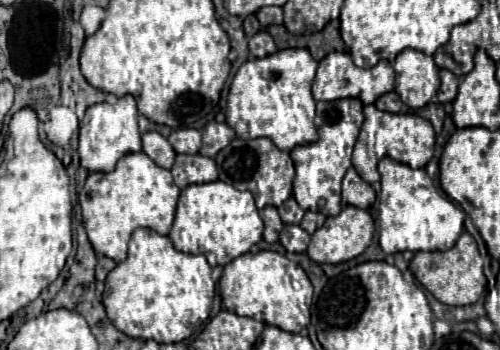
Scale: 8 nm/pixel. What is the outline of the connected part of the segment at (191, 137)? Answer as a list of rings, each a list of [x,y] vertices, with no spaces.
[[[180,128],[180,130],[174,130],[170,136],[168,136],[172,148],[178,152],[178,154],[196,154],[202,146],[202,136],[198,130],[194,128]]]

